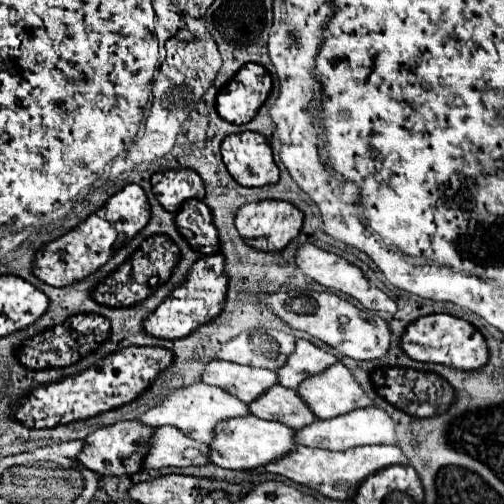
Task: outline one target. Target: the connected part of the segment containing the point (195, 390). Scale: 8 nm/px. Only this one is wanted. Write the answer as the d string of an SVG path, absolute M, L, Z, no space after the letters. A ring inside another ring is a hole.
M197 383L197 385L189 385L189 387L183 387L179 391L169 393L165 403L149 409L139 421L145 423L145 425L151 425L151 427L173 425L173 427L181 429L185 435L189 435L191 439L209 445L215 439L215 427L221 421L235 419L235 417L247 417L247 415L251 415L249 405L241 403L241 399L235 399L227 391L221 391L221 387L207 385L207 383Z

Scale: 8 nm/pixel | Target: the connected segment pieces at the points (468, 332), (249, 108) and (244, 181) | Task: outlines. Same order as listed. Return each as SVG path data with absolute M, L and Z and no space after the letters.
M427 315L417 319L407 327L401 347L415 361L439 363L439 365L447 365L463 371L481 369L489 361L489 349L487 349L485 337L471 323L457 319L453 315Z
M247 63L217 95L217 113L229 123L249 123L271 93L271 75L259 63Z
M241 131L227 135L221 143L221 155L239 185L261 187L279 181L271 145L261 133Z

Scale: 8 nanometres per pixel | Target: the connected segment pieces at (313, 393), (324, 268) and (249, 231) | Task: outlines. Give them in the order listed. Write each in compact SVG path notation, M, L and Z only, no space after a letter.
M341 361L325 373L305 379L305 383L297 387L297 393L305 403L309 403L311 411L315 411L319 419L333 419L337 415L375 405Z
M305 243L305 245L299 247L299 251L295 255L295 261L303 269L303 273L309 275L311 279L315 279L317 283L355 297L363 307L367 307L371 311L385 311L385 313L391 313L391 315L397 311L397 303L391 297L387 297L381 289L371 285L357 265L349 263L347 259L343 259L343 257L339 257L335 253L329 253L329 251L323 251L323 249L319 249L319 247L311 245L311 243Z
M257 201L245 205L235 219L235 227L241 237L255 249L261 251L283 251L301 231L303 227L303 213L287 201Z

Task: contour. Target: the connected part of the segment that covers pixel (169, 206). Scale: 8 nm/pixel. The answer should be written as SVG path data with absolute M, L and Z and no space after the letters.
M193 169L163 171L153 175L151 179L153 179L153 193L161 201L161 205L171 213L177 213L187 199L205 197L203 179Z

